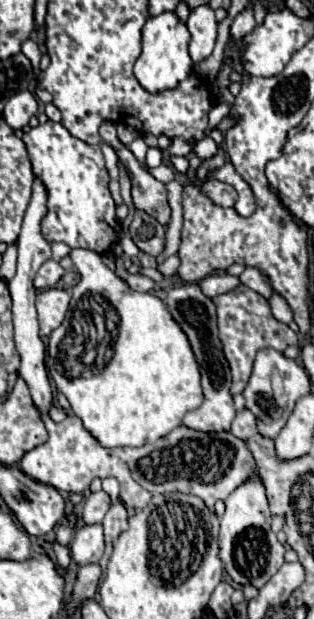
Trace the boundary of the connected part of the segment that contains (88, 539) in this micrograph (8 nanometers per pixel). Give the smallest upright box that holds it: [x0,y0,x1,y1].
[70,524,104,566]

